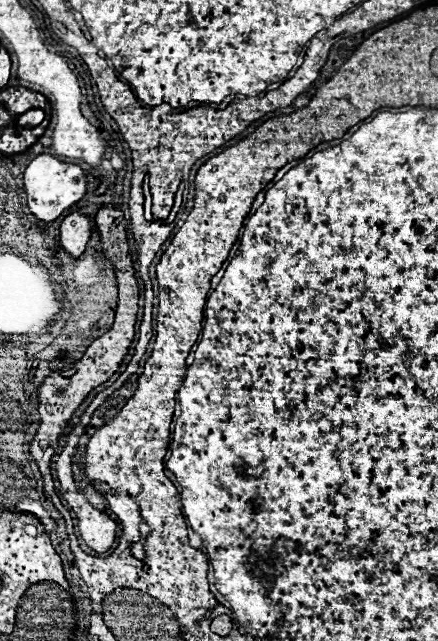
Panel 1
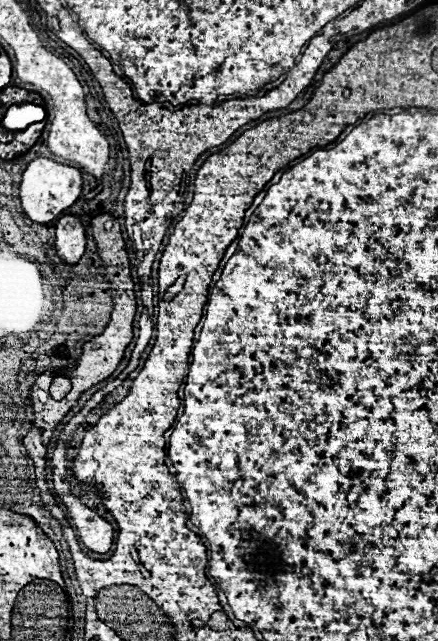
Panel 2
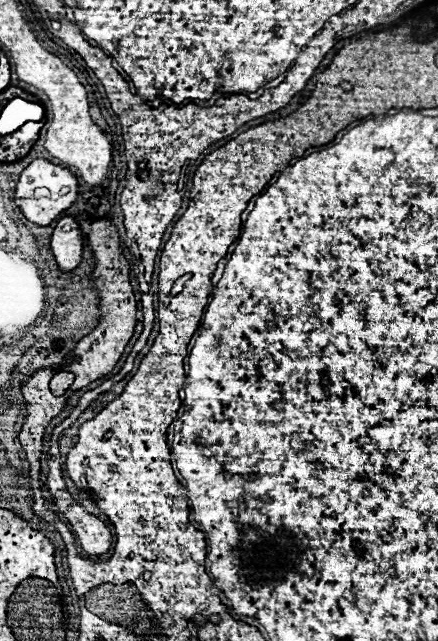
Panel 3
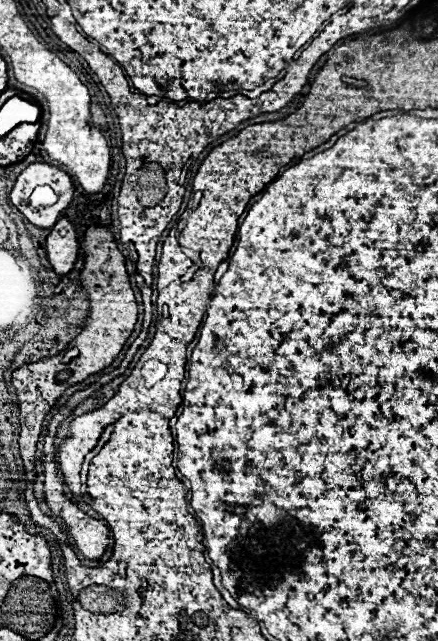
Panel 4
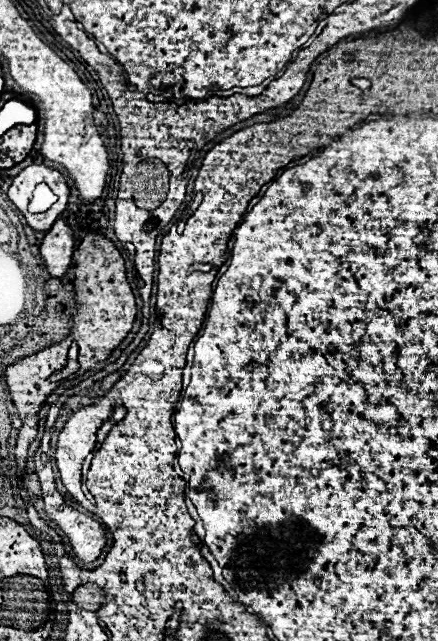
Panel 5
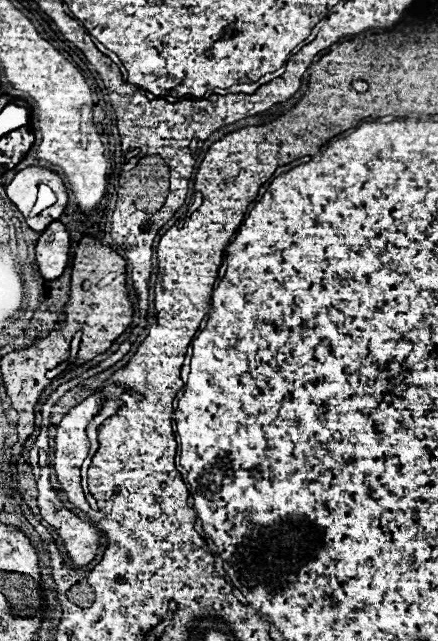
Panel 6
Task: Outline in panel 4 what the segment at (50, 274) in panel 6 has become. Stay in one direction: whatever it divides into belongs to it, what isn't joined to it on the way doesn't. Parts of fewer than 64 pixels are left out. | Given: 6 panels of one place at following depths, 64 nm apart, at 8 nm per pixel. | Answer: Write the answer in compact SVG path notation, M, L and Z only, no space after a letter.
M60 218L46 238L46 256L56 274L68 274L78 258L78 238L70 220Z

